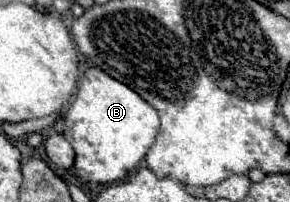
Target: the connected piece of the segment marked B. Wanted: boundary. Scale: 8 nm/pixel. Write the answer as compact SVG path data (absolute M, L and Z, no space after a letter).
M89 68L81 82L71 108L65 114L63 136L75 150L73 172L83 182L111 184L123 180L151 148L159 130L157 110L143 102L135 90L111 78L99 68Z

